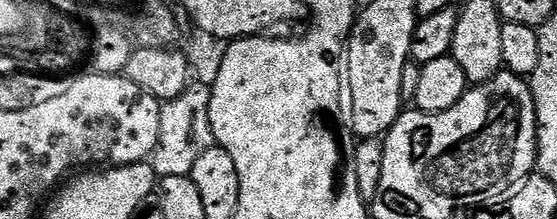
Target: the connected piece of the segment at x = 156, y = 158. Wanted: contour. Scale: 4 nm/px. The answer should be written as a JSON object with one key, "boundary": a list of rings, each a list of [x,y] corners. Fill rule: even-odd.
{"boundary":[[[189,84],[178,99],[161,104],[160,118],[162,127],[158,131],[158,147],[151,155],[150,164],[157,178],[187,177],[191,174],[194,163],[199,157],[213,148],[212,128],[210,127],[210,95],[211,88],[207,84]]]}

